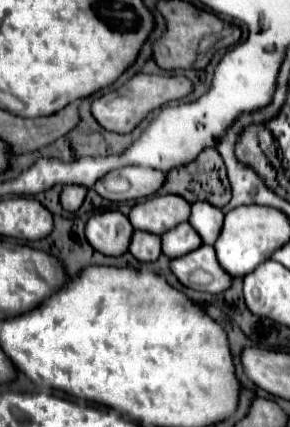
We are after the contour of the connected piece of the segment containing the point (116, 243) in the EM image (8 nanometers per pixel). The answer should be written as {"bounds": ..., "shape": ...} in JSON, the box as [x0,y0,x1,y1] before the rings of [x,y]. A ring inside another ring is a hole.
{"bounds":[85,211,133,255],"shape":[[[105,211],[93,215],[85,225],[87,241],[105,255],[123,255],[129,247],[133,227],[119,211]]]}

